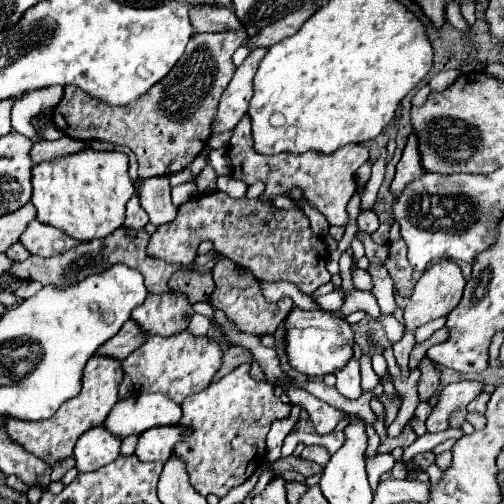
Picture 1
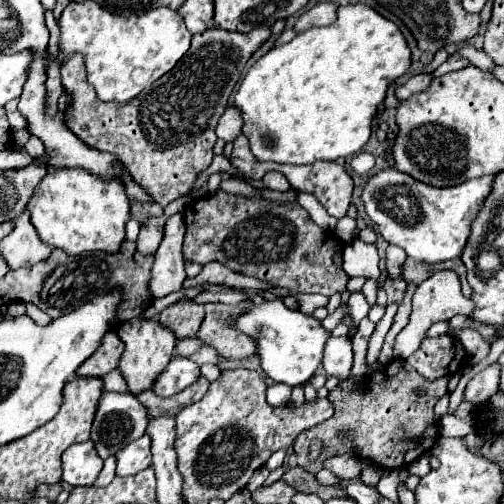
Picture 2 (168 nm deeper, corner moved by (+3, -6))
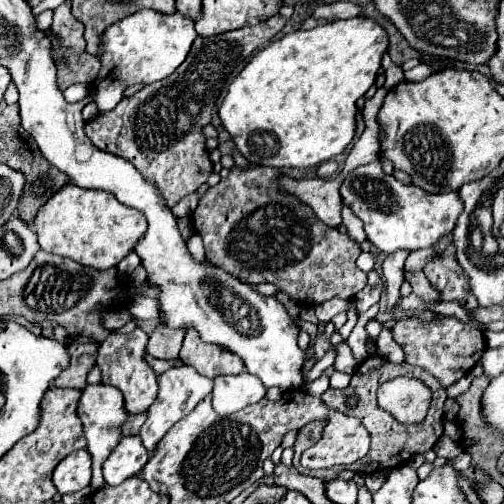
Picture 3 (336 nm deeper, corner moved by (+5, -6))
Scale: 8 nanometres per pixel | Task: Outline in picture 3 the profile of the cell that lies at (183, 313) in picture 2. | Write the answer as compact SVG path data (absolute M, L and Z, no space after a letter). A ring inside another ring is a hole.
M160 322L150 336L148 354L154 358L178 358L184 334L186 330L170 330L170 326Z

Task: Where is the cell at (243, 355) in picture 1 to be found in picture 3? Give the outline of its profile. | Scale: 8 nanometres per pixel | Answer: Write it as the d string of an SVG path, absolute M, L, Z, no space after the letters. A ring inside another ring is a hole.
M142 412L142 414L130 414L130 416L128 416L128 420L126 420L126 424L122 426L122 434L124 434L124 436L138 434L146 418L148 418L148 414L146 414L146 412Z

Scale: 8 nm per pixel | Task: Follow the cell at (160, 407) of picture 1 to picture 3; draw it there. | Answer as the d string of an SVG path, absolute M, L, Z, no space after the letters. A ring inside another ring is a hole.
M96 384L96 386L84 386L82 398L78 402L78 416L84 424L84 436L88 440L88 452L92 456L92 490L100 490L104 486L102 478L102 462L110 456L110 450L118 446L122 440L122 426L128 418L128 412L124 408L124 398L122 392L114 386L106 384Z

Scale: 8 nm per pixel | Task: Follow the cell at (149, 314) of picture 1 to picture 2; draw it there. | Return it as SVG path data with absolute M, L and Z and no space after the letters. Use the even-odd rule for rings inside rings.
M134 318L134 320L128 320L128 322L120 324L116 334L124 342L124 352L120 356L118 370L124 376L124 380L128 384L128 390L134 396L140 394L140 392L150 390L152 384L158 380L158 376L168 366L172 354L174 354L176 336L172 334L172 330L166 330L164 326L160 326L160 322L144 320L144 318Z

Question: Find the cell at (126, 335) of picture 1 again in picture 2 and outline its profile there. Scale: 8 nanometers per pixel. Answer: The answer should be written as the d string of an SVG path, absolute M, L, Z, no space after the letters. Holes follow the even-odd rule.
M108 332L104 334L98 350L94 350L92 358L88 358L78 370L76 370L76 376L104 376L108 374L110 370L116 368L116 362L120 360L120 354L122 354L122 342L120 338L116 336L116 332Z

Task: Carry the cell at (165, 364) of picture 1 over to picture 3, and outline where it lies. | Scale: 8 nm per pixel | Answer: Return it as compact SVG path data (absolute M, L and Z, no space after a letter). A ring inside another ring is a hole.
M187 365L176 366L176 368L170 368L159 376L159 392L156 400L148 409L148 420L144 422L142 430L140 430L140 438L144 442L144 448L148 450L148 454L154 454L158 442L164 438L164 434L174 426L178 420L164 420L164 416L170 416L170 414L182 414L186 416L206 394L212 392L212 380L198 374L196 370Z

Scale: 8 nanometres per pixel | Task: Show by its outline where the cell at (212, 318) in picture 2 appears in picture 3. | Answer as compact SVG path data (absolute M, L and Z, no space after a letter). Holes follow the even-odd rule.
M188 330L184 346L180 350L184 364L194 366L202 376L214 378L218 374L240 374L244 370L242 360L222 346L210 346L198 340L198 330Z

